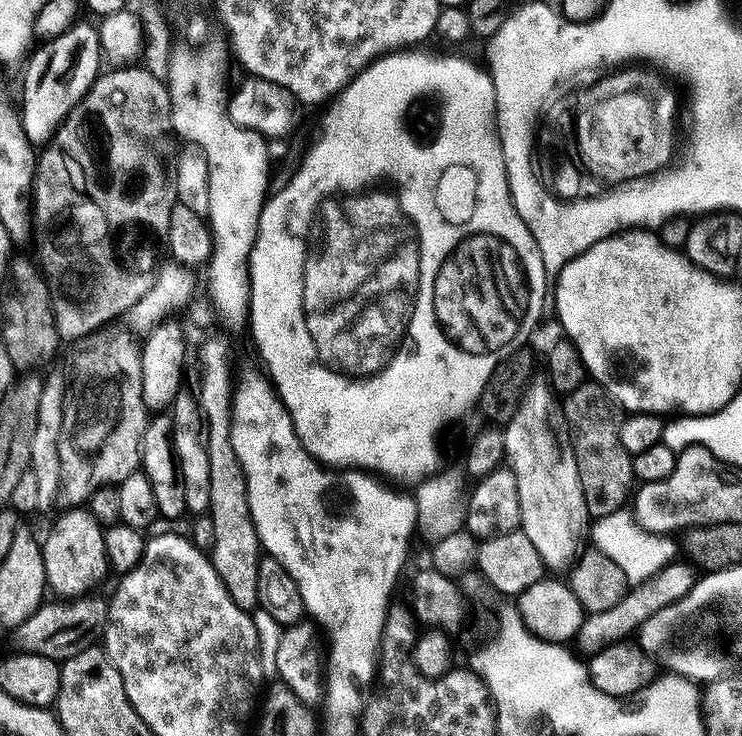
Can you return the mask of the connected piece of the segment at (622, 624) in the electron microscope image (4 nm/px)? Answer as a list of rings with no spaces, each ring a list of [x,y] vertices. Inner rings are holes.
[[[672,561],[662,571],[645,580],[641,585],[629,589],[624,598],[610,610],[589,613],[579,628],[576,646],[579,646],[586,656],[596,655],[614,643],[621,643],[629,639],[628,636],[639,631],[641,625],[658,610],[665,609],[666,606],[672,605],[673,602],[684,597],[693,588],[696,581],[695,567],[687,561],[684,562]]]

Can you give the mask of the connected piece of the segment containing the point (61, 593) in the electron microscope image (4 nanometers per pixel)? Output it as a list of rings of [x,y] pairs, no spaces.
[[[72,506],[64,512],[52,524],[52,533],[48,536],[48,544],[43,545],[44,565],[46,566],[46,578],[48,588],[56,591],[55,595],[60,598],[75,598],[93,591],[92,588],[104,575],[109,575],[110,565],[106,546],[104,545],[104,528],[92,517],[92,513],[84,506]]]

